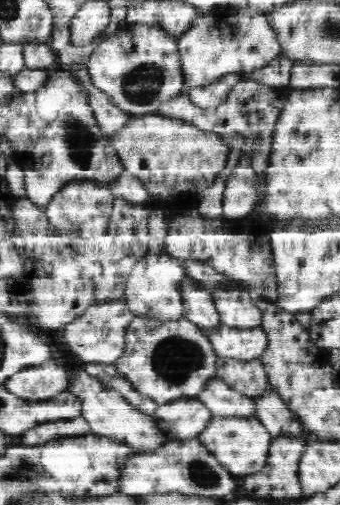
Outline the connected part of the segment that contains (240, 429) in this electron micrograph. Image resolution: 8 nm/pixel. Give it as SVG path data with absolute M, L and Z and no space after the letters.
M254 414L213 416L205 423L201 433L195 437L201 441L201 445L213 453L213 457L231 473L235 475L245 475L245 473L255 473L265 465L267 453L273 436L261 422L261 419Z

